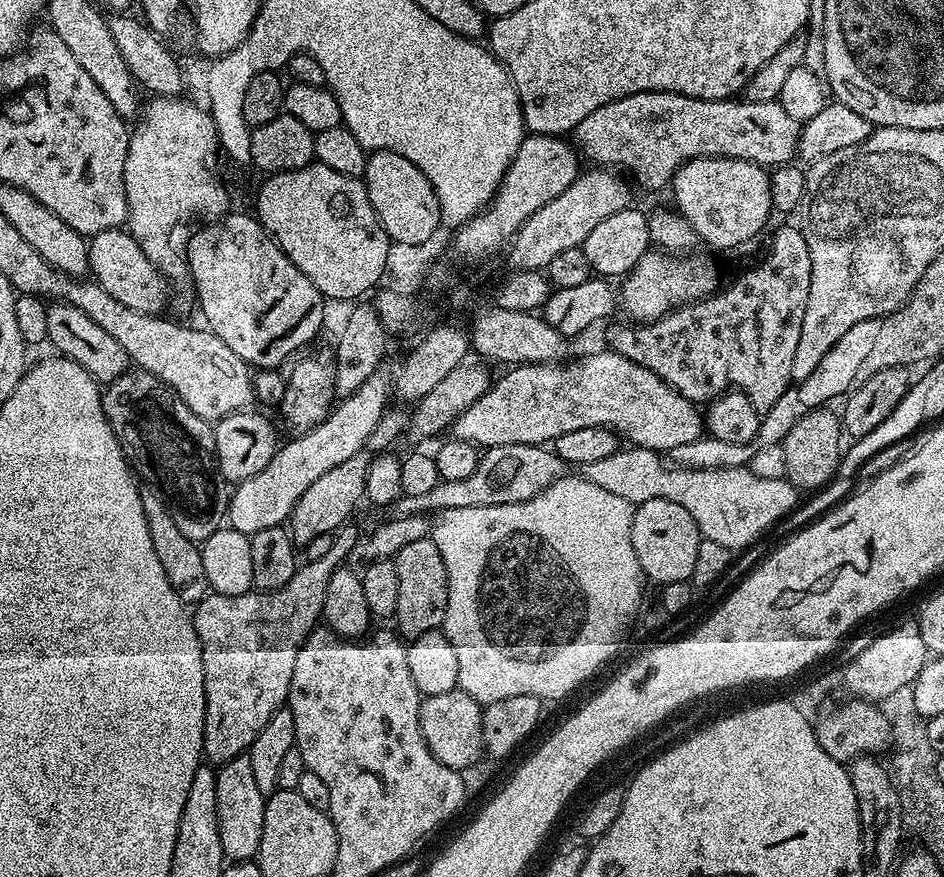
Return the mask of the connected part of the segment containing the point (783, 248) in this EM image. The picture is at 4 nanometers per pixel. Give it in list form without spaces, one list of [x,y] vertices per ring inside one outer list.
[[[799,227],[778,229],[773,234],[772,241],[768,244],[768,253],[753,268],[746,269],[741,276],[734,277],[727,284],[728,281],[712,295],[705,296],[703,300],[693,300],[690,304],[681,304],[680,307],[673,308],[671,312],[668,312],[665,316],[659,316],[656,320],[624,323],[625,325],[609,323],[607,325],[607,327],[609,326],[607,347],[613,352],[630,358],[630,362],[658,374],[658,378],[662,378],[675,392],[682,394],[682,398],[686,398],[692,404],[707,406],[716,397],[724,395],[729,390],[735,390],[746,394],[746,398],[750,398],[750,402],[756,407],[757,412],[761,414],[768,412],[773,406],[785,399],[783,396],[787,392],[789,395],[790,385],[793,383],[794,350],[798,350],[798,338],[802,338],[802,318],[806,314],[806,302],[810,298],[810,250],[806,247],[806,238],[803,231]]]

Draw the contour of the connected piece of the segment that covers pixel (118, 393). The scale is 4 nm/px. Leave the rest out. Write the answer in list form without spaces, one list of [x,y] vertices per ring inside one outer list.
[[[133,367],[114,378],[103,389],[100,397],[106,418],[114,430],[120,449],[124,451],[124,458],[128,461],[133,473],[147,487],[156,489],[156,493],[164,500],[170,518],[174,518],[178,530],[186,534],[186,538],[203,542],[214,534],[218,527],[216,508],[212,505],[212,496],[204,489],[212,479],[217,479],[216,467],[216,433],[209,421],[203,420],[182,398],[178,398],[176,391],[166,382],[154,378],[154,374],[142,368]]]

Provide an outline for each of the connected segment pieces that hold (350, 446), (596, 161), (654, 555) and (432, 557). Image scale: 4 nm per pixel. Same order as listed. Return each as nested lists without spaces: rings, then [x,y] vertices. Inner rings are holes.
[[[379,370],[362,382],[362,386],[343,397],[314,430],[293,436],[277,447],[270,462],[258,474],[239,481],[228,504],[227,523],[234,530],[249,534],[267,528],[279,528],[291,517],[294,506],[326,470],[342,466],[346,458],[354,458],[368,443],[368,435],[378,426],[382,414],[389,407],[390,376]],[[341,403],[341,404],[340,404]]]
[[[639,92],[606,102],[594,114],[586,114],[574,129],[574,144],[583,159],[592,160],[588,162],[593,165],[623,170],[644,188],[667,189],[681,164],[703,156],[742,158],[765,166],[787,165],[791,161],[788,159],[797,155],[801,127],[801,121],[790,118],[774,100],[699,100],[677,92]]]
[[[654,498],[635,505],[632,514],[632,545],[645,577],[656,586],[670,582],[691,581],[694,562],[698,559],[698,546],[701,542],[700,531],[690,518],[689,512],[678,502],[666,498]]]
[[[430,538],[406,542],[406,546],[396,552],[394,559],[398,570],[398,606],[394,623],[397,624],[395,627],[399,635],[411,642],[422,634],[437,631],[444,623],[448,597],[446,562],[442,562],[442,554],[438,554],[438,546],[434,546]]]

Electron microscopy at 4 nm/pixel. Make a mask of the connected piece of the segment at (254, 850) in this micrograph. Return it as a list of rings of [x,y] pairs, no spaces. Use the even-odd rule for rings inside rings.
[[[247,754],[236,756],[230,762],[219,765],[216,774],[216,789],[218,790],[218,838],[222,840],[222,850],[229,861],[252,860],[259,853],[262,842],[262,822],[264,821],[264,802],[266,797],[254,783],[254,769],[250,767]]]

